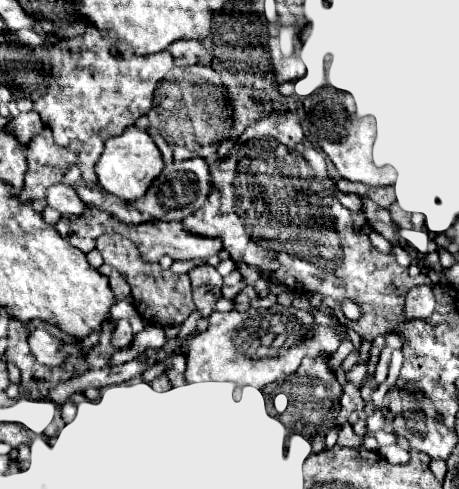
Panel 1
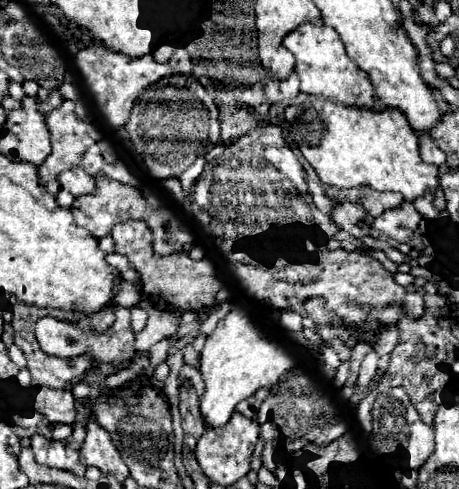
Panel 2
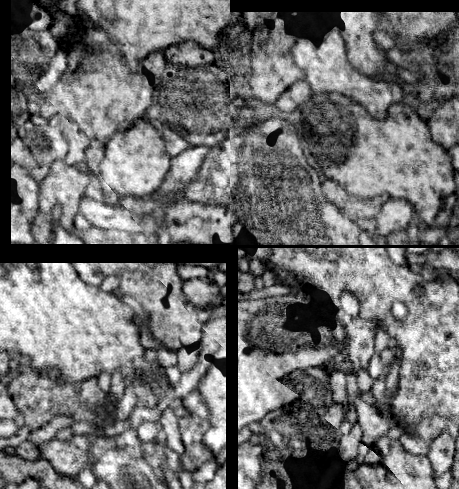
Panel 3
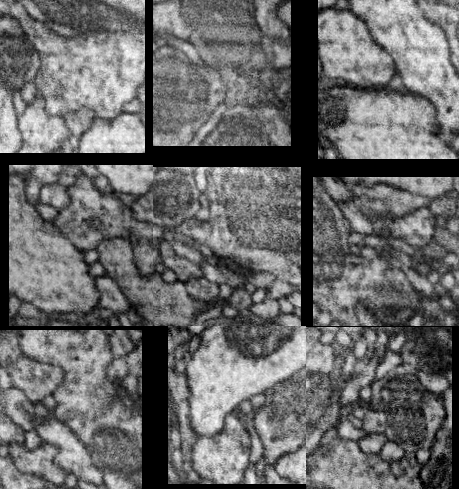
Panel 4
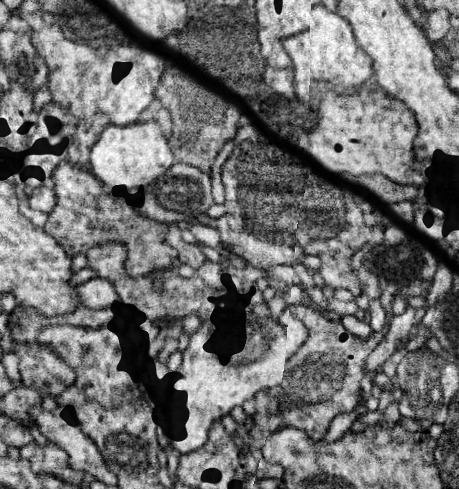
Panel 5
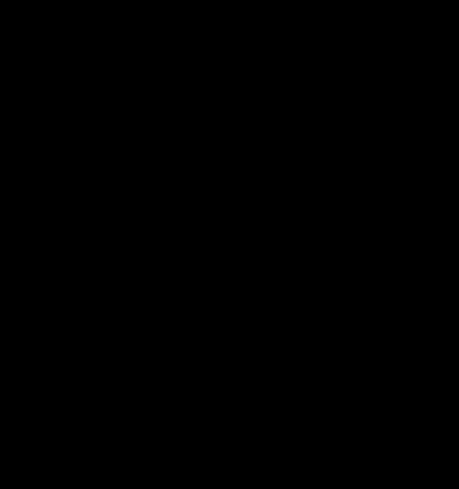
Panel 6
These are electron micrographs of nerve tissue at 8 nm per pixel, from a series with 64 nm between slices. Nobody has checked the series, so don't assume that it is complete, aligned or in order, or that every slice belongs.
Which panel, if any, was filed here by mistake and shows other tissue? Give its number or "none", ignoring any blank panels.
none

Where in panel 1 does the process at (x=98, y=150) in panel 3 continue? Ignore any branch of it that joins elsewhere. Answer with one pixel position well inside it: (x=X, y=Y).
(x=89, y=152)

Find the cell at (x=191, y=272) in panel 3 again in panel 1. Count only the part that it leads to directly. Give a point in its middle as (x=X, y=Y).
(x=182, y=267)

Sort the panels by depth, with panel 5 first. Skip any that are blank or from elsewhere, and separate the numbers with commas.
5, 4, 2, 1, 3

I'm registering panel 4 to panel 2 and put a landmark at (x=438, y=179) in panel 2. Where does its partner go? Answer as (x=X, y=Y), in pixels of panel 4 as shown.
(x=457, y=183)

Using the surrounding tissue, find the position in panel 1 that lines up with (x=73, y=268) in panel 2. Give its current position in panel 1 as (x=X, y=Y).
(x=60, y=277)

